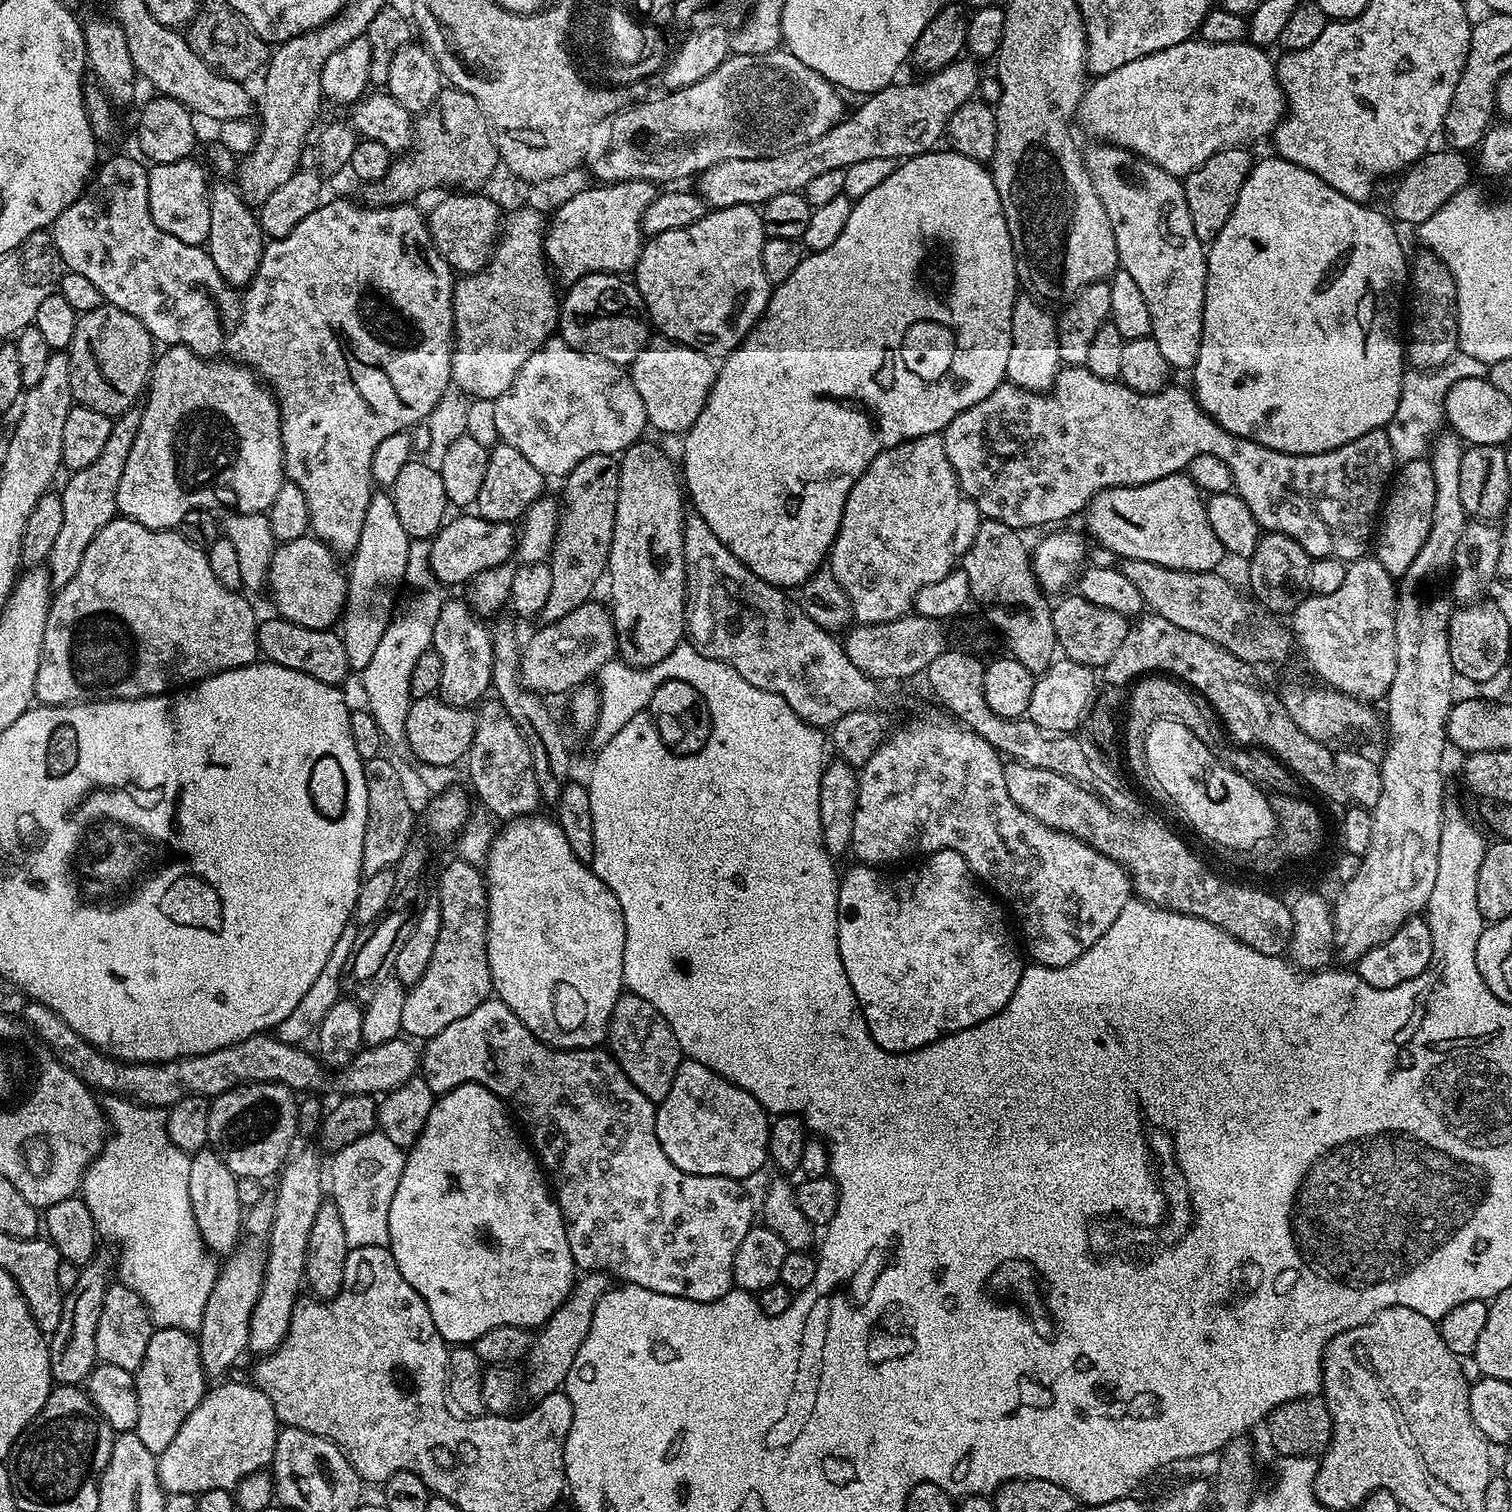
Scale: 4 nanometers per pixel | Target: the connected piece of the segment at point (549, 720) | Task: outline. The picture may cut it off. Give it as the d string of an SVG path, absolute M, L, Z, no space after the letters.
M507 614L501 615L491 625L492 649L494 650L494 666L492 667L492 687L495 699L500 701L506 714L517 724L518 730L525 739L526 746L532 755L532 776L537 779L541 797L545 801L555 802L562 794L568 776L568 744L556 716L547 708L545 697L539 692L531 692L520 681L520 653L522 640L516 637L516 624Z

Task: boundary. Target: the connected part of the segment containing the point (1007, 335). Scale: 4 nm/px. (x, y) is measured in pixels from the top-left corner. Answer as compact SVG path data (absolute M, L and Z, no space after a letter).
M940 151L923 152L920 156L910 156L903 162L897 163L894 174L890 174L890 178L886 178L880 185L874 186L874 190L870 190L870 194L862 194L862 198L853 203L850 210L850 218L846 221L846 230L842 230L842 234L838 234L838 239L831 246L826 246L826 250L805 255L804 260L798 266L798 270L794 270L794 274L790 274L790 278L786 278L786 282L775 285L771 289L764 315L748 331L748 337L733 352L729 352L727 356L723 357L716 374L716 381L713 382L710 394L706 398L706 406L702 406L702 414L698 414L694 426L690 426L687 432L683 433L684 464L682 460L682 483L686 489L686 496L690 501L691 507L692 504L696 507L693 508L695 515L703 518L706 526L710 526L710 530L714 530L714 534L718 534L721 542L751 572L758 574L758 578L770 582L776 588L785 590L799 589L800 585L806 583L823 565L820 564L823 560L825 563L826 557L832 551L832 544L836 540L836 535L840 529L846 498L850 498L850 490L854 490L854 482L858 482L858 478L862 478L862 474L868 470L870 462L874 462L874 458L878 458L878 454L882 454L886 450L890 450L907 440L922 438L926 434L934 434L935 432L943 433L944 428L950 426L950 422L954 422L954 418L958 418L958 414L962 414L962 410L970 410L970 406L975 406L977 402L982 402L982 398L986 398L986 394L990 394L1000 384L1005 383L1006 362L1010 359L1014 302L1018 295L1016 255L1010 242L1010 230L1006 226L1002 202L998 198L998 190L992 181L991 171L981 161L966 158L961 152Z

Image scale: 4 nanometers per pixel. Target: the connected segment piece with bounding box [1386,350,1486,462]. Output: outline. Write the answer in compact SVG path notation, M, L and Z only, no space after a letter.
M1458 350L1440 368L1405 371L1402 394L1398 398L1398 410L1394 410L1394 418L1386 429L1397 461L1422 460L1429 455L1432 442L1445 423L1444 399L1448 388L1454 386L1454 382L1462 382L1462 378L1481 375L1485 368L1485 364L1478 362L1478 358Z

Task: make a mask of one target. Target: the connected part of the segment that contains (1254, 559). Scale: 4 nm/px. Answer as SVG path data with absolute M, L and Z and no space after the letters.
M1264 532L1261 535L1258 546L1254 546L1254 554L1247 557L1248 564L1248 584L1252 587L1251 595L1261 609L1267 610L1272 614L1290 614L1295 608L1310 595L1308 588L1312 584L1312 567L1314 561L1311 556L1306 554L1306 550L1294 538L1290 538L1281 532Z

